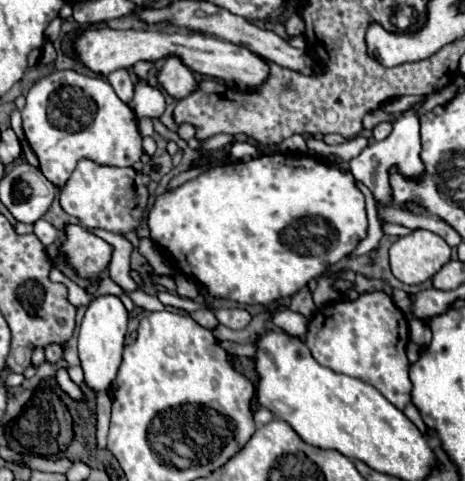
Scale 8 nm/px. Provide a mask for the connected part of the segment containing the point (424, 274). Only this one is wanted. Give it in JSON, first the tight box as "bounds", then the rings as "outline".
{"bounds":[390,229,448,285],"outline":[[[416,229],[390,245],[392,275],[406,285],[420,285],[432,279],[448,261],[448,243],[432,231]]]}

